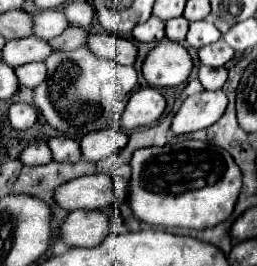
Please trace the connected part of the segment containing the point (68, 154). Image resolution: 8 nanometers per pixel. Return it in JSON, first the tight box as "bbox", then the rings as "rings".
{"bbox":[49,137,81,161],"rings":[[[55,137],[49,139],[49,149],[53,153],[53,161],[79,161],[81,159],[81,149],[79,143],[69,139],[69,137]]]}

